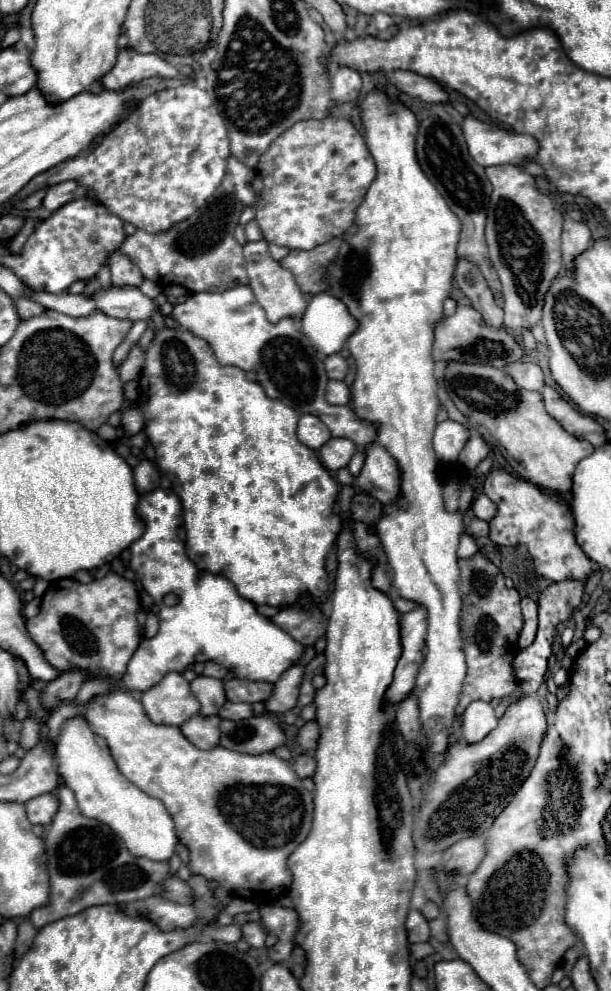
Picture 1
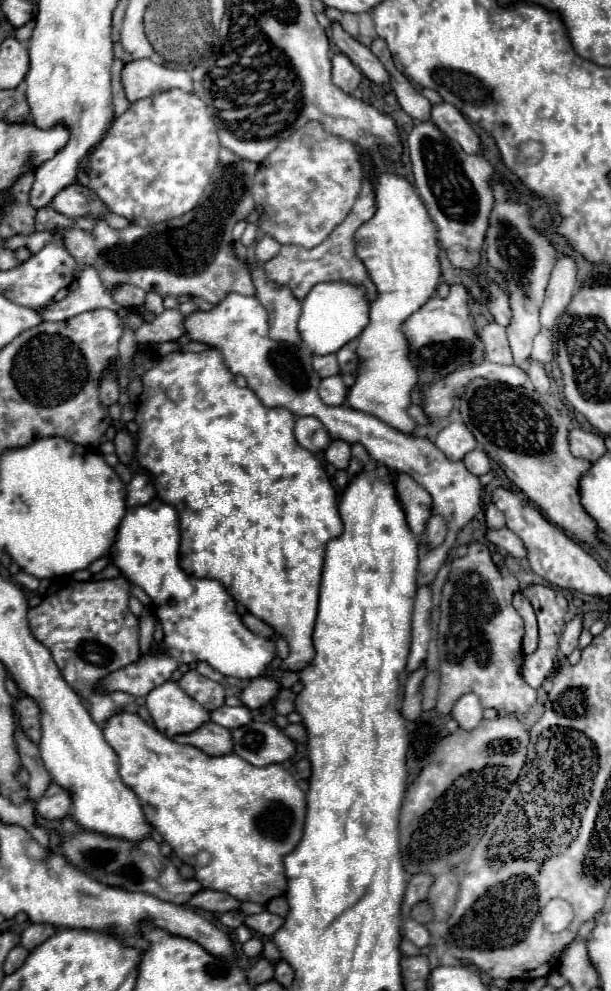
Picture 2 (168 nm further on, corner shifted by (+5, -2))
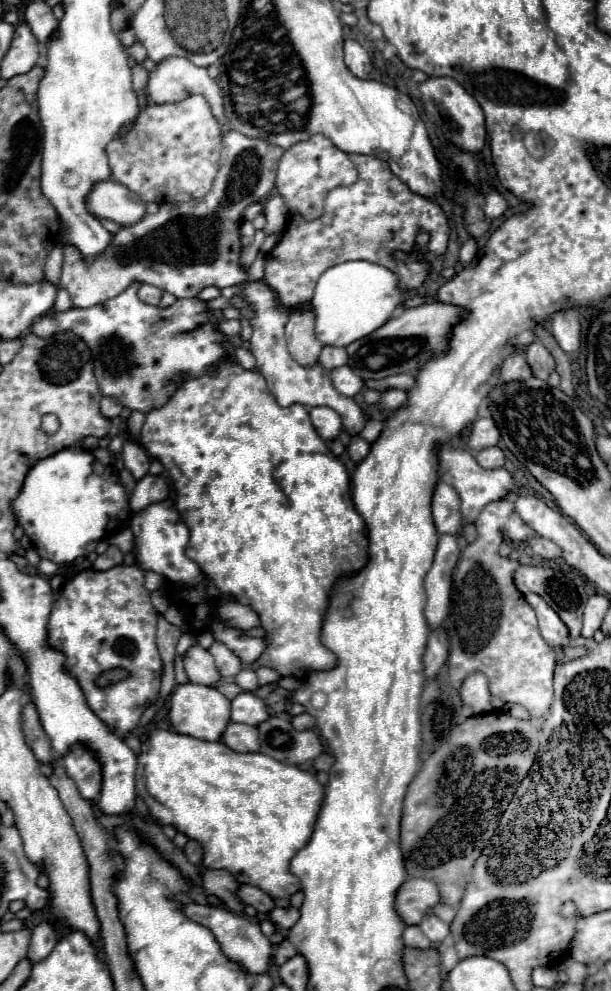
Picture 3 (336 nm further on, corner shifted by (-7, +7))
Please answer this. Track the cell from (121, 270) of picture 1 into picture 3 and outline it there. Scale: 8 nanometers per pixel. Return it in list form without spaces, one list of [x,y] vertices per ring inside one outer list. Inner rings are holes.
[[[142,285],[140,291],[138,291],[138,297],[148,305],[158,305],[160,299],[162,299],[162,291],[154,285]]]

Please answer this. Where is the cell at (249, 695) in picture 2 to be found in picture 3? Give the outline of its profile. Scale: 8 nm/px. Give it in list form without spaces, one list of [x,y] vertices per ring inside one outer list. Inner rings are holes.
[[[242,669],[236,677],[234,677],[236,685],[242,687],[242,691],[254,691],[258,687],[258,677],[252,669]]]

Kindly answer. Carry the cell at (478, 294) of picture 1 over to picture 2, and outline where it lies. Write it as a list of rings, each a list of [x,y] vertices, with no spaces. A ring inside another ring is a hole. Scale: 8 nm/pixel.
[[[490,320],[480,330],[480,340],[484,340],[486,346],[486,358],[496,364],[512,364],[512,352],[506,338],[506,328]]]

